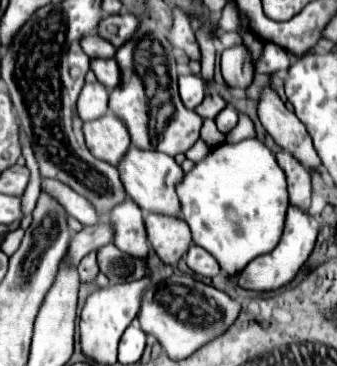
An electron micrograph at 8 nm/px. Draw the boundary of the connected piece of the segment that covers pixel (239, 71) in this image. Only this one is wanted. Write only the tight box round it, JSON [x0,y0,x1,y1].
[222,44,254,90]

